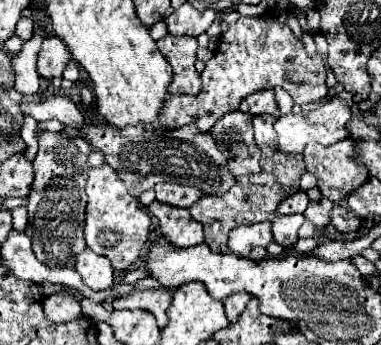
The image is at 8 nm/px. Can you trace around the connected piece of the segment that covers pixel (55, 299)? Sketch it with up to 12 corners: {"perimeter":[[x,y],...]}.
{"perimeter":[[58,292],[44,300],[50,322],[82,316],[72,294]]}

